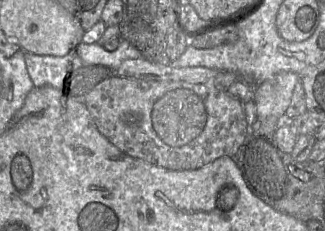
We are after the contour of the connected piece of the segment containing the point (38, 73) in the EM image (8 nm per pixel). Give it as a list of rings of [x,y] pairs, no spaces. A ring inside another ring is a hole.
[[[71,50],[64,56],[25,53],[24,59],[33,86],[52,86],[60,90],[66,78],[84,66],[76,50]]]

